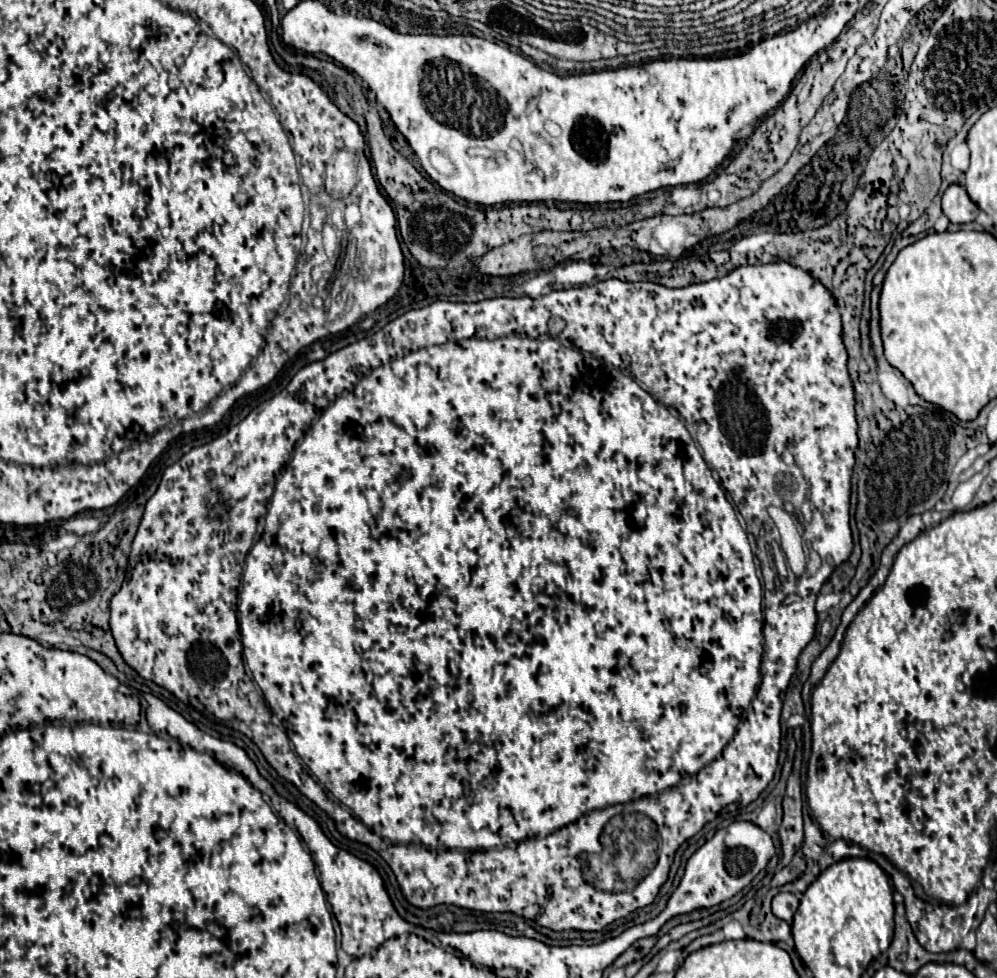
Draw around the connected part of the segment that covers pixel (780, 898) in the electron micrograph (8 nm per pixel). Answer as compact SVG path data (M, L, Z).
M778 894L772 900L772 912L774 912L774 916L778 916L790 924L798 904L800 904L800 900L794 894Z

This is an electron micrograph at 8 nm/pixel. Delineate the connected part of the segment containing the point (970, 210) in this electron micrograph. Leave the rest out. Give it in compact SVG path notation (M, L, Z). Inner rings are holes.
M952 184L942 194L942 212L948 216L950 222L964 224L964 222L974 222L976 216L980 214L980 208L970 200L964 186Z

